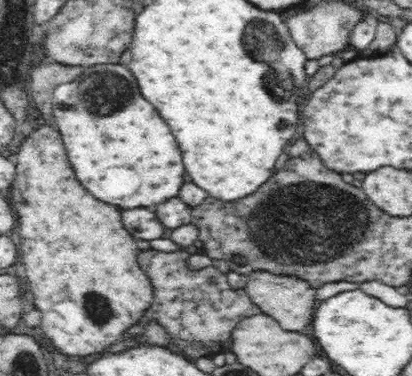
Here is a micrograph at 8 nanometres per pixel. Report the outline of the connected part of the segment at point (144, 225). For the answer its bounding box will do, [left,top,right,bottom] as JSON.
[121,207,165,239]

